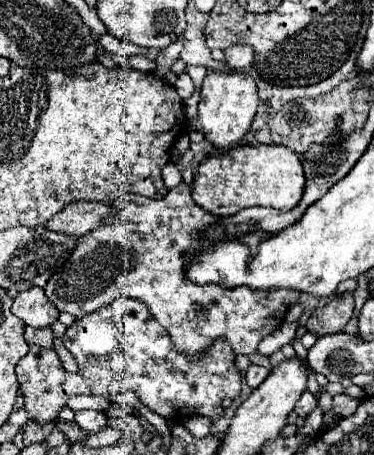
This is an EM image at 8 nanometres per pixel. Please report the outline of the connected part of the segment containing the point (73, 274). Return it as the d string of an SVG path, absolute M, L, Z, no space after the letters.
M180 183L178 187L172 187L164 199L148 199L140 195L126 195L120 197L114 203L116 217L108 219L106 225L100 229L94 229L86 233L80 241L78 247L74 249L72 257L68 259L68 267L62 269L62 273L56 273L50 277L50 281L44 287L44 293L48 301L62 313L70 313L76 319L82 315L88 315L114 299L128 295L134 297L142 303L148 305L152 317L166 327L166 331L172 337L172 343L176 351L184 355L200 355L212 347L218 339L228 341L232 351L236 355L250 355L256 353L258 343L270 335L278 325L284 323L286 311L296 303L300 293L294 293L290 289L280 289L280 291L250 291L248 287L236 287L236 289L224 289L218 285L194 285L188 283L184 275L184 261L190 255L190 251L196 251L202 241L200 231L204 231L212 221L214 215L208 211L202 211L190 195L190 187Z

